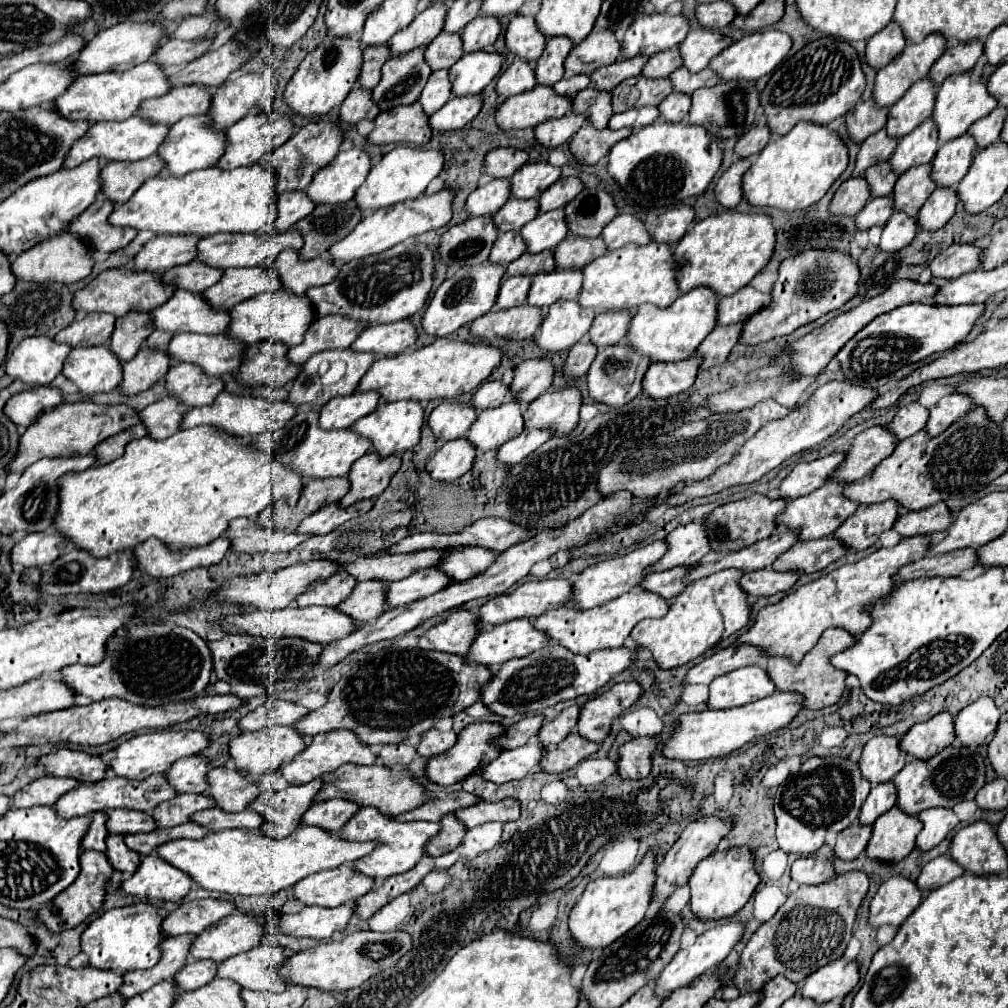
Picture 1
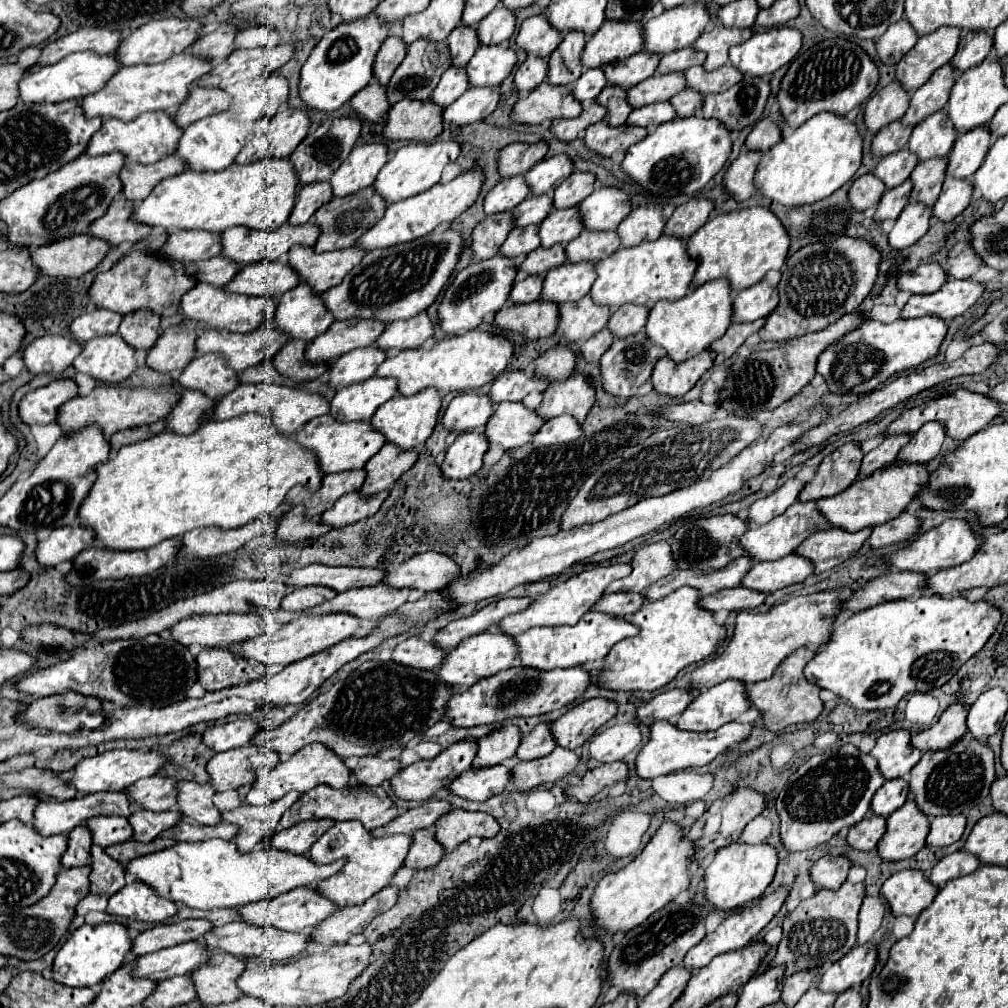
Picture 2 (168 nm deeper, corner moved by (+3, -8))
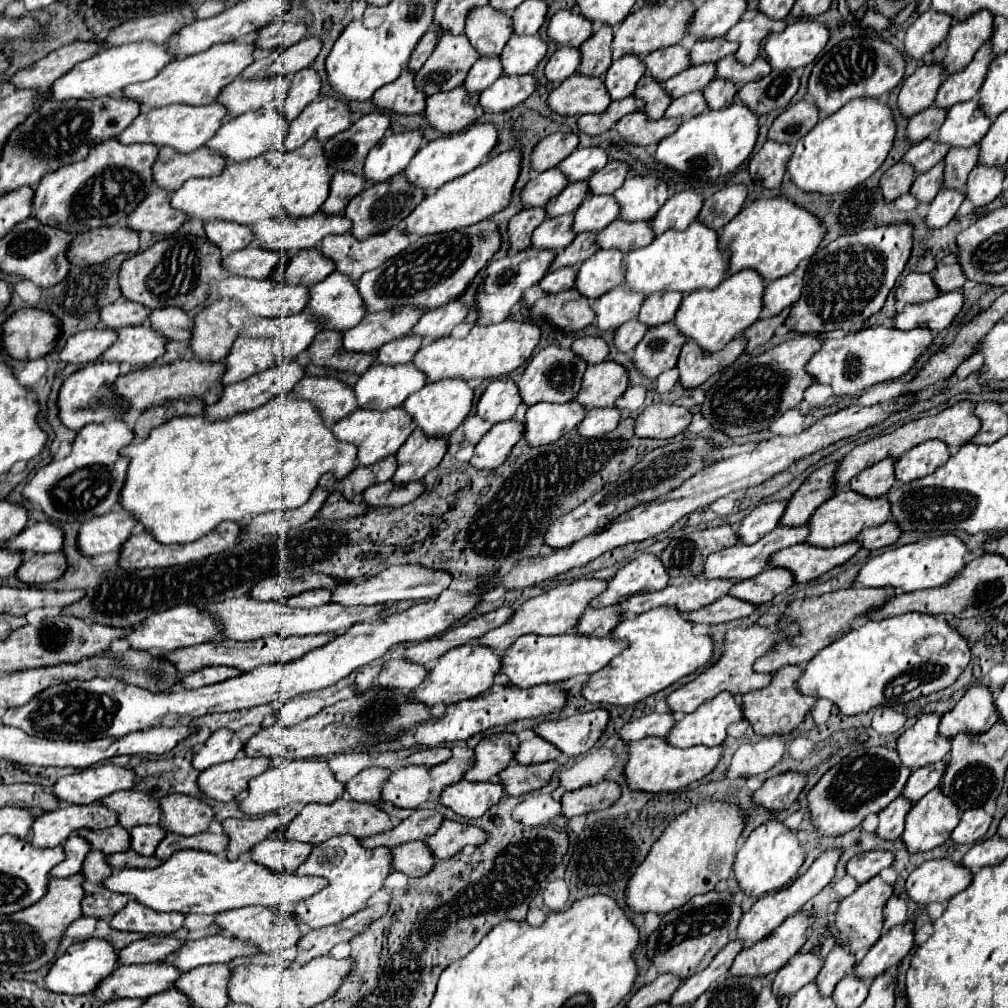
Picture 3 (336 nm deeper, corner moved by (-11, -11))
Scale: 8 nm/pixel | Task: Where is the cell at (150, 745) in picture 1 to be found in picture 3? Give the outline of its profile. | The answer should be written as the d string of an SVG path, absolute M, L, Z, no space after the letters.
M97 764L77 774L59 778L53 786L53 794L69 804L91 804L103 800L111 792L131 790L135 784L135 770L115 764Z

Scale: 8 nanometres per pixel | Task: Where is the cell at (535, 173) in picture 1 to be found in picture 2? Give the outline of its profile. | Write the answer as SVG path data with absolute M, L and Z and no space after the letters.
M559 153L549 159L539 161L525 175L525 181L529 183L533 195L543 195L543 193L553 191L557 185L561 185L571 173L573 173L573 161L569 159L569 155Z

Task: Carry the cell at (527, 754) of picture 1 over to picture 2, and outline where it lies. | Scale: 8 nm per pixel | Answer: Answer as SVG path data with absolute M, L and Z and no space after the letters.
M495 765L485 769L469 769L453 779L447 789L467 801L487 801L489 797L503 793L511 777L507 765Z

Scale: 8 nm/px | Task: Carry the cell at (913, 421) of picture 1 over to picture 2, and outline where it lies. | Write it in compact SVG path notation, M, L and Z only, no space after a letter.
M889 435L877 449L865 453L859 469L859 479L869 477L873 471L891 465L905 441L909 441L909 435Z

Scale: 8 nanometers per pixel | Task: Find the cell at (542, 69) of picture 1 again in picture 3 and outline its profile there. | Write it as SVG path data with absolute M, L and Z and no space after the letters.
M601 24L597 32L593 32L591 38L579 46L581 64L577 74L601 78L611 66L611 40L613 40L613 28Z

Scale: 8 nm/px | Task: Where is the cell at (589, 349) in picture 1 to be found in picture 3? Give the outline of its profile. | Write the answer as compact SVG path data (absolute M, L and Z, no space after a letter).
M631 320L627 324L621 324L621 328L615 330L615 338L613 344L617 348L617 352L631 352L635 348L635 344L645 336L647 326L639 324L637 320Z

